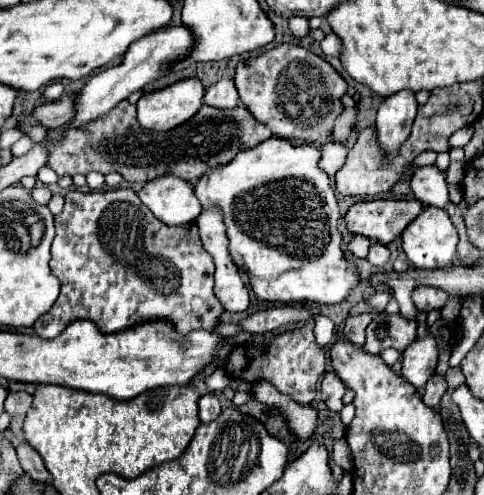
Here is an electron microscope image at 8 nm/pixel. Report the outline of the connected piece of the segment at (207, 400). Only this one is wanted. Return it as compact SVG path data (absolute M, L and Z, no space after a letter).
M206 393L200 397L200 421L210 423L220 415L220 401L214 393Z

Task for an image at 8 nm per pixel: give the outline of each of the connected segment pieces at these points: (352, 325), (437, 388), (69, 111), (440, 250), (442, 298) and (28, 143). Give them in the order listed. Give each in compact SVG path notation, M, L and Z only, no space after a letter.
M360 313L360 315L348 315L346 317L346 327L344 327L344 335L356 343L356 345L364 345L366 341L366 327L368 327L370 319L368 313Z
M432 375L430 379L428 379L428 383L426 383L426 393L424 393L424 403L428 405L428 407L432 407L432 409L438 409L438 401L440 401L440 397L446 393L446 381L444 381L444 377L442 375Z
M76 93L64 95L58 101L36 107L34 109L34 119L40 125L44 125L46 129L62 127L64 123L70 123L70 119L74 119L74 103L76 103Z
M434 205L424 207L424 211L402 233L402 249L408 261L418 269L438 269L452 265L456 257L456 243L458 243L456 227L452 225L448 213Z
M422 285L422 287L416 287L412 293L412 301L414 301L416 309L424 311L424 313L428 313L432 309L440 309L446 303L446 299L448 299L446 291L438 289L438 287Z
M22 137L22 139L18 139L18 141L14 143L14 147L12 147L12 155L14 155L14 157L22 157L22 155L26 155L32 147L34 147L32 139Z

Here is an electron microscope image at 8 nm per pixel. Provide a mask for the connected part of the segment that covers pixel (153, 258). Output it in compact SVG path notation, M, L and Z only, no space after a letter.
M118 187L118 189L106 189L106 191L68 191L66 193L66 203L64 203L64 209L62 213L56 217L56 237L54 237L54 243L52 243L52 261L50 261L50 269L52 273L58 277L60 281L60 297L58 301L54 303L54 307L42 315L42 319L38 319L38 323L34 325L34 331L38 337L42 339L54 339L58 337L72 321L92 321L98 325L98 329L104 333L104 335L110 335L110 333L116 333L116 331L122 331L126 327L134 327L138 323L146 323L146 321L170 321L174 325L174 329L182 335L190 333L190 331L196 331L196 329L212 329L220 323L220 315L224 313L224 307L218 303L218 299L214 297L214 261L210 257L210 253L202 247L202 241L200 241L200 235L198 235L198 227L196 223L184 223L184 225L166 225L162 221L158 221L150 211L148 207L140 201L140 197L136 195L134 189L130 187Z

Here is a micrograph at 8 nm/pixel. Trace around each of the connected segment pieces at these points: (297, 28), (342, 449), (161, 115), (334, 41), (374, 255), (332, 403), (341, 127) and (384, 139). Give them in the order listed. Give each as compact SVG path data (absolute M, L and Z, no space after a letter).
M294 15L294 17L290 17L288 29L294 37L306 37L308 35L308 19L300 17L300 15Z
M344 439L334 441L334 445L332 445L332 461L334 461L338 467L342 467L344 471L350 471L350 473L352 473L354 463L352 463L350 447L348 447L348 443L346 443Z
M196 77L182 79L154 93L144 93L138 101L138 121L152 131L170 131L200 111L202 97L204 87Z
M328 33L328 35L322 39L322 51L324 51L326 55L338 57L338 55L340 55L340 39L338 39L334 33Z
M372 243L368 249L368 257L366 257L374 267L384 267L386 261L390 259L390 251L386 249L386 245L382 243Z
M326 373L326 375L324 375L324 379L322 379L322 383L320 383L320 397L322 397L322 401L326 403L326 407L328 407L330 411L338 413L338 411L344 407L344 403L342 403L344 391L346 391L346 387L344 387L344 383L338 379L336 373Z
M346 107L346 109L340 113L340 117L334 121L332 139L334 139L334 141L344 143L344 141L346 141L346 137L350 135L350 131L352 131L352 125L354 125L356 117L358 117L358 111L356 111L354 107Z
M402 89L396 95L386 97L378 109L376 117L378 141L388 159L396 157L400 143L404 143L410 135L410 127L418 109L418 101L416 105L414 101L416 101L414 91Z

